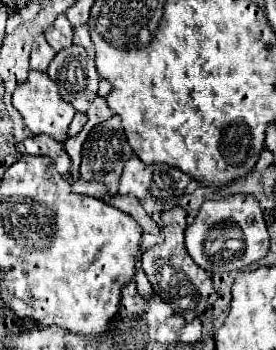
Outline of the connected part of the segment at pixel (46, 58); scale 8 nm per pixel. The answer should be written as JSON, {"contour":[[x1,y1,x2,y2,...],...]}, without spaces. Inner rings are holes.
{"contour":[[37,35,35,43,33,43,33,51,31,51,31,67,37,69,37,71,45,71,49,67,49,63,51,63,53,55,55,55,55,51,45,41,45,37]]}

